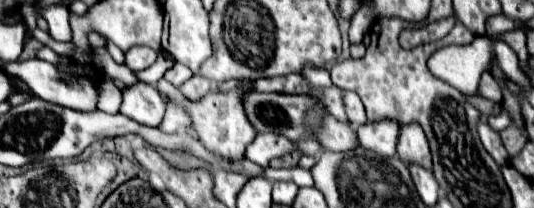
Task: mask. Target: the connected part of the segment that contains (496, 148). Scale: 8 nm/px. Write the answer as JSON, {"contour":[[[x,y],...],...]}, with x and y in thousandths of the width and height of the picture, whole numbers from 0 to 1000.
{"contour":[[[897,587],[897,663],[901,663],[901,683],[904,683],[904,702],[908,702],[908,721],[927,760],[927,779],[934,788],[934,798],[942,798],[942,788],[949,788],[953,779],[953,750],[949,750],[949,731],[946,731],[946,712],[942,712],[942,692],[938,692],[938,663],[934,663],[934,644],[927,635],[927,625],[919,625],[916,615],[916,596],[908,596],[908,587]]]}

